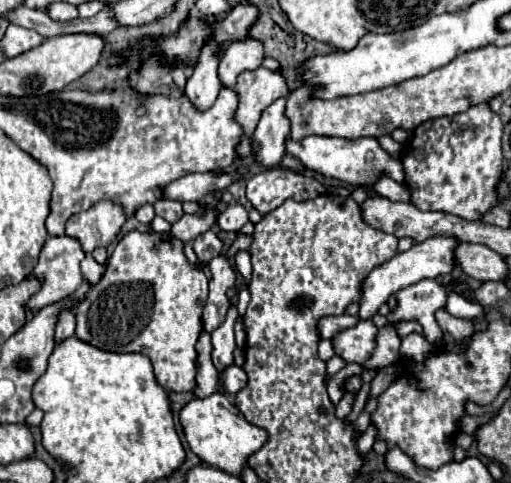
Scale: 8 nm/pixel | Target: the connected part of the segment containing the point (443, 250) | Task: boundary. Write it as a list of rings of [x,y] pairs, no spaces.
[[[433,236],[425,242],[419,242],[419,244],[413,244],[407,252],[399,252],[397,256],[393,256],[389,262],[381,264],[379,268],[375,268],[365,284],[363,284],[363,302],[361,302],[361,310],[359,310],[359,318],[361,320],[367,320],[367,318],[373,318],[377,314],[377,308],[381,304],[387,302],[387,298],[391,294],[395,294],[399,288],[403,286],[409,286],[409,284],[415,284],[419,280],[425,280],[425,278],[439,278],[443,274],[451,274],[457,264],[453,264],[453,248],[457,248],[459,240],[453,240],[453,236]]]

